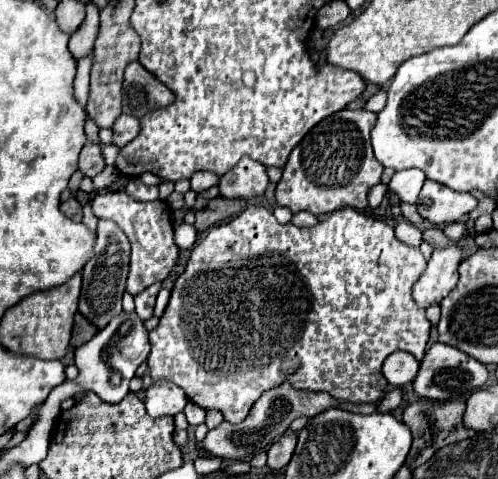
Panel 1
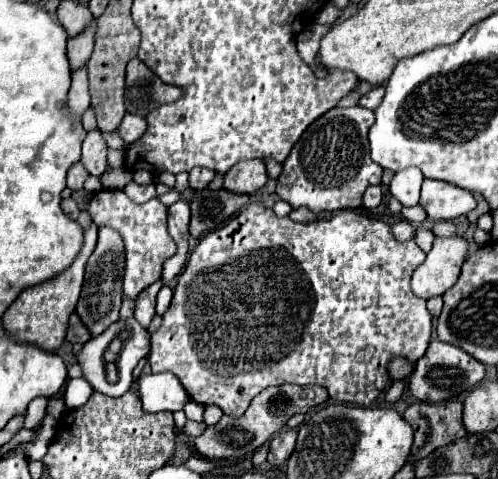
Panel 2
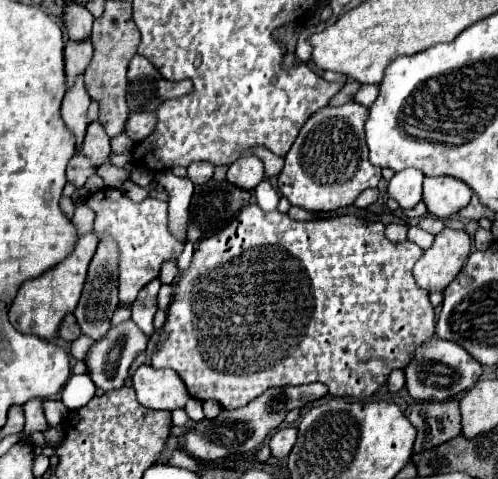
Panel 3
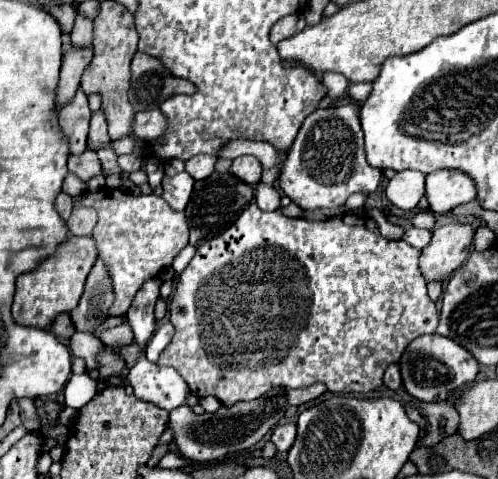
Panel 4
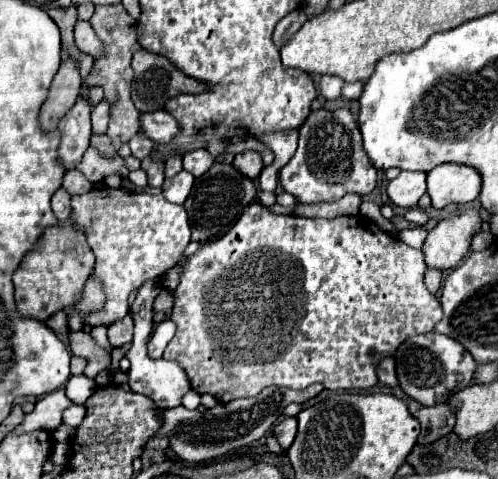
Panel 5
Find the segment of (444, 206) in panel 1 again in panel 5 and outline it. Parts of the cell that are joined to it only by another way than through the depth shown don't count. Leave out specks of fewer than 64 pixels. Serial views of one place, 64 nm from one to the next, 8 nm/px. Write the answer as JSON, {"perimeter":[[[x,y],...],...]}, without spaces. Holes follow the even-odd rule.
{"perimeter":[[[438,164],[428,172],[428,194],[434,208],[444,208],[450,202],[474,202],[482,188],[482,176],[476,168],[466,164]]]}

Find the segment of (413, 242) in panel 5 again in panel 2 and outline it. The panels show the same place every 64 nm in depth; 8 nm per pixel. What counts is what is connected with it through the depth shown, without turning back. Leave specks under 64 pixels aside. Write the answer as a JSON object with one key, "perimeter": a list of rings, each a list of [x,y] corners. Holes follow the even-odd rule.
{"perimeter":[[[416,228],[416,234],[414,234],[414,242],[424,250],[428,252],[432,248],[432,240],[434,240],[434,234],[426,228]]]}

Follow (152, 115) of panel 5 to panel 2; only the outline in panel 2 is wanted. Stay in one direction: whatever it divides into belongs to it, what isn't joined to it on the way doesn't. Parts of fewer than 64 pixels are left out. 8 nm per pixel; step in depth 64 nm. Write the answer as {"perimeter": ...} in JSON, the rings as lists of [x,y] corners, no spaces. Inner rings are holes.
{"perimeter":[[[126,114],[120,128],[118,128],[118,134],[124,138],[126,144],[132,144],[136,140],[140,140],[144,136],[148,128],[148,122],[144,116],[138,116],[138,114]]]}

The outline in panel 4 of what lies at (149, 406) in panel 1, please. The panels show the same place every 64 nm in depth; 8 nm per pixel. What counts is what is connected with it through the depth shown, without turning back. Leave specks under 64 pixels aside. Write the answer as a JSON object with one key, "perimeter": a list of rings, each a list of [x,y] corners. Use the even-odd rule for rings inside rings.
{"perimeter":[[[144,352],[130,368],[126,380],[132,386],[134,396],[148,400],[164,410],[174,410],[182,406],[186,394],[190,392],[186,380],[178,374],[176,368],[148,362]]]}

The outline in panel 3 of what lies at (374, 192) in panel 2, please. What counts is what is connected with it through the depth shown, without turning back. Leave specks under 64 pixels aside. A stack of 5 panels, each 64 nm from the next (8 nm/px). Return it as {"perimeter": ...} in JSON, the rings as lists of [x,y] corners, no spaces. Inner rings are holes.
{"perimeter":[[[364,190],[364,192],[354,200],[354,206],[366,208],[366,206],[370,206],[376,198],[378,198],[378,190]]]}

